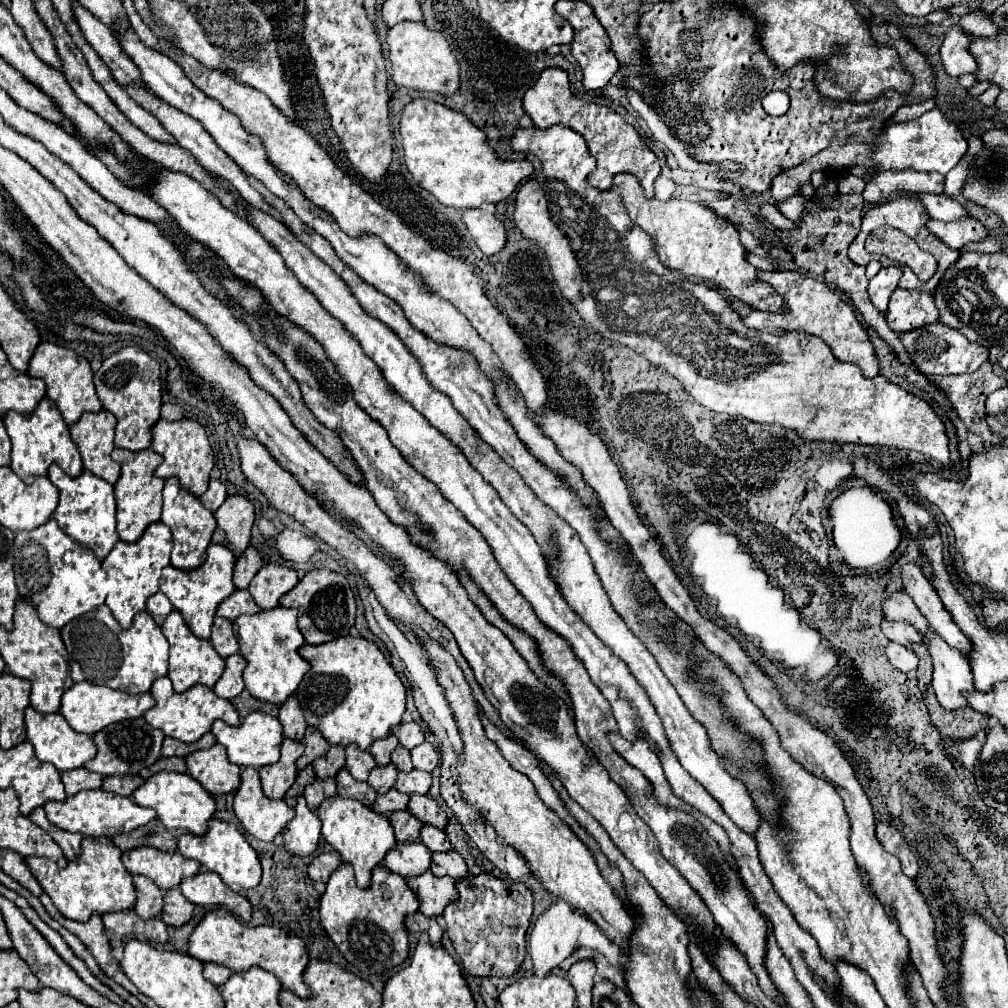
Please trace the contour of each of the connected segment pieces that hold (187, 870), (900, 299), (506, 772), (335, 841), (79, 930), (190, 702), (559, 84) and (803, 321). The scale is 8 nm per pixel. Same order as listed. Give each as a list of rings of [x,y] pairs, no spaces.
[[[136,847],[134,851],[124,851],[122,853],[122,863],[124,863],[124,867],[132,875],[146,875],[146,877],[150,877],[160,889],[170,889],[170,887],[178,885],[182,877],[196,875],[198,869],[200,869],[200,863],[180,855],[178,851],[176,853],[164,853],[164,851],[154,849],[154,847]]]
[[[898,287],[890,297],[886,321],[892,331],[904,333],[938,321],[938,311],[934,307],[932,295],[926,291],[904,291]]]
[[[416,629],[418,637],[424,643],[424,649],[428,653],[428,661],[432,669],[436,671],[438,683],[444,687],[444,693],[454,709],[462,739],[464,739],[464,757],[460,759],[460,791],[464,799],[476,807],[496,829],[496,833],[504,839],[506,845],[518,849],[530,863],[532,871],[544,881],[546,889],[554,895],[564,899],[570,907],[576,907],[584,915],[588,915],[594,923],[600,925],[600,929],[606,933],[606,937],[626,949],[628,937],[634,929],[634,921],[630,919],[630,913],[624,909],[624,903],[616,897],[614,889],[604,881],[600,875],[600,869],[596,867],[596,859],[592,851],[580,839],[576,839],[576,833],[554,813],[540,803],[536,789],[532,787],[532,781],[518,773],[498,751],[496,745],[490,743],[490,739],[484,735],[484,725],[480,721],[480,707],[474,699],[470,685],[466,683],[458,663],[452,659],[448,651],[444,651],[438,643],[430,641],[424,631]]]
[[[340,795],[324,799],[316,809],[316,815],[322,821],[322,837],[342,855],[344,863],[350,863],[356,873],[356,883],[364,889],[370,885],[370,871],[382,863],[384,855],[396,845],[394,831],[384,815],[376,815],[370,807],[362,805],[356,799],[342,799]]]
[[[62,913],[56,917],[56,921],[66,927],[70,933],[74,933],[76,937],[80,937],[80,941],[88,947],[88,951],[92,953],[92,957],[96,959],[96,963],[100,965],[100,969],[114,979],[118,985],[122,985],[128,993],[132,993],[132,983],[128,983],[128,979],[124,979],[124,973],[120,971],[118,961],[112,957],[110,953],[110,943],[104,935],[104,925],[100,915],[92,915],[92,919],[88,919],[86,923],[78,923],[78,921],[70,921],[66,917],[62,917]]]
[[[160,677],[150,687],[152,697],[156,699],[156,705],[144,713],[146,723],[150,723],[156,729],[162,729],[164,735],[180,739],[184,743],[198,741],[204,733],[210,731],[214,719],[222,719],[226,725],[240,725],[240,715],[234,709],[234,705],[222,697],[218,697],[212,689],[204,685],[194,685],[184,693],[176,693],[170,685],[168,677]]]
[[[558,67],[544,69],[540,73],[540,79],[536,79],[536,83],[524,93],[522,105],[524,105],[524,111],[532,117],[534,127],[546,129],[554,123],[562,123],[586,139],[590,153],[598,161],[596,171],[592,175],[588,175],[588,183],[592,187],[610,189],[612,177],[616,173],[632,173],[640,181],[644,195],[654,197],[652,183],[660,173],[660,163],[658,163],[656,155],[640,139],[636,129],[622,119],[622,115],[618,115],[616,111],[612,111],[608,107],[600,107],[596,103],[586,103],[582,99],[576,99],[574,93],[570,91],[568,75],[564,69],[558,69]]]
[[[758,271],[758,279],[766,279],[776,289],[776,293],[782,295],[788,311],[786,313],[768,313],[768,311],[764,313],[764,311],[752,309],[748,315],[742,315],[742,323],[746,327],[768,331],[768,333],[802,331],[808,335],[816,335],[824,343],[830,345],[836,359],[858,365],[866,377],[878,375],[878,359],[874,355],[874,347],[864,327],[856,319],[856,313],[852,311],[852,307],[846,301],[842,301],[836,291],[832,291],[826,283],[816,281],[812,277],[808,279],[806,275],[796,273],[796,271]]]

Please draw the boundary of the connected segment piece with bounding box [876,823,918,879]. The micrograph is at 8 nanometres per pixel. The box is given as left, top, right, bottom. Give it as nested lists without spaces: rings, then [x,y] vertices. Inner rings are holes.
[[[878,823],[876,825],[876,837],[878,837],[878,841],[884,845],[884,849],[888,853],[896,855],[902,861],[902,871],[908,877],[914,879],[916,873],[918,873],[918,857],[914,855],[914,851],[906,843],[904,835],[896,827],[892,827],[888,823]]]

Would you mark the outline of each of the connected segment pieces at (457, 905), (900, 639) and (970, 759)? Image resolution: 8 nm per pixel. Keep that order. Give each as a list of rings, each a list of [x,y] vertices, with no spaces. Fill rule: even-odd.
[[[492,873],[468,875],[456,881],[458,899],[442,913],[446,933],[466,973],[476,977],[512,975],[526,953],[526,929],[532,917],[532,893],[524,883],[506,883]]]
[[[884,619],[882,621],[882,633],[894,641],[894,643],[900,643],[904,647],[912,647],[912,643],[922,643],[922,637],[920,633],[908,625],[908,623],[902,623],[902,621],[888,621]]]
[[[974,737],[974,739],[966,739],[966,741],[960,741],[958,743],[958,751],[960,751],[960,757],[962,757],[962,763],[968,771],[972,771],[972,767],[976,765],[976,759],[982,751],[982,743]]]

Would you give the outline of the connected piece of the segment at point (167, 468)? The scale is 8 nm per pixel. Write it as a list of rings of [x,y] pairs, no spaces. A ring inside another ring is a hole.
[[[158,419],[152,427],[152,449],[164,457],[162,465],[156,469],[158,477],[162,479],[178,477],[180,485],[196,497],[200,497],[208,489],[210,471],[214,467],[214,453],[210,449],[208,435],[200,423],[192,419],[178,419],[178,421]]]

